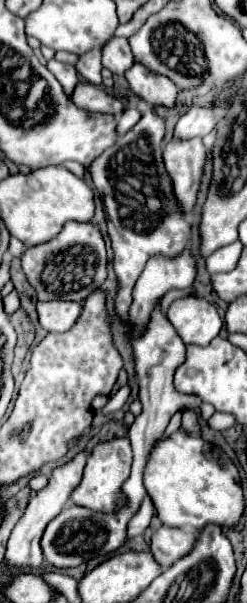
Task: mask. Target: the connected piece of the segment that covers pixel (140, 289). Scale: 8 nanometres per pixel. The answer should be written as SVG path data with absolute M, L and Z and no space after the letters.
M189 249L181 253L177 259L165 257L149 259L145 271L141 273L133 289L133 305L129 315L135 327L135 335L141 333L143 325L149 321L151 309L169 289L191 287L193 279L195 279L195 261Z

